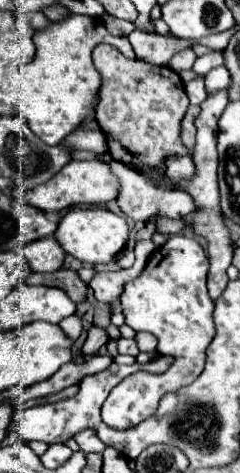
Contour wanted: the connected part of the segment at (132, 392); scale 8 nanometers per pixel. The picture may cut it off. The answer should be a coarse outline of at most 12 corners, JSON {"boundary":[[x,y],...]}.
{"boundary":[[175,235],[121,297],[125,323],[175,357],[103,403],[131,429],[203,371],[215,335],[209,261]]}

